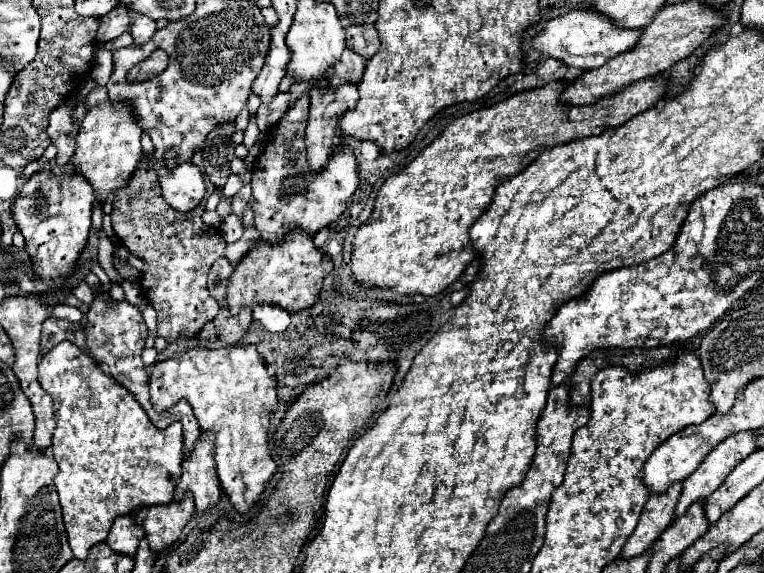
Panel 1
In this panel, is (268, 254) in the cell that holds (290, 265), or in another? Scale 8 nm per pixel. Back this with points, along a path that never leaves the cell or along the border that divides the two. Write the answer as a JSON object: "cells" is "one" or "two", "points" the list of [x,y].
{"cells":"one","points":[[279,260]]}

